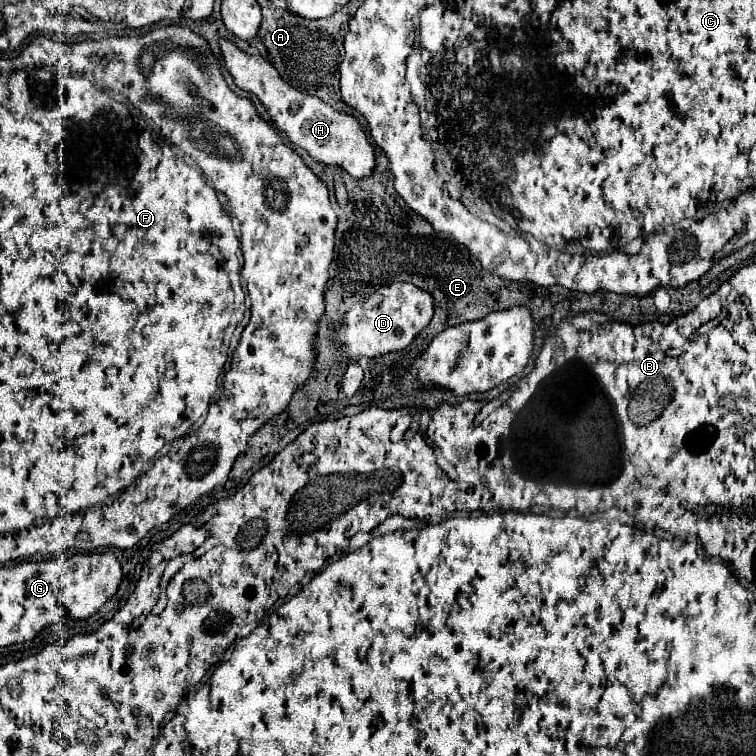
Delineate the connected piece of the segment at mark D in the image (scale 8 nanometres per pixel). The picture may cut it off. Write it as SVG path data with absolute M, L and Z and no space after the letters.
M391 283L387 287L381 287L373 295L369 295L365 301L355 303L353 309L345 313L345 321L335 335L335 339L341 343L341 359L339 361L345 361L345 359L355 361L357 357L379 357L385 353L403 351L421 333L421 329L425 329L429 325L431 317L433 317L433 299L429 293L417 289L411 283Z

